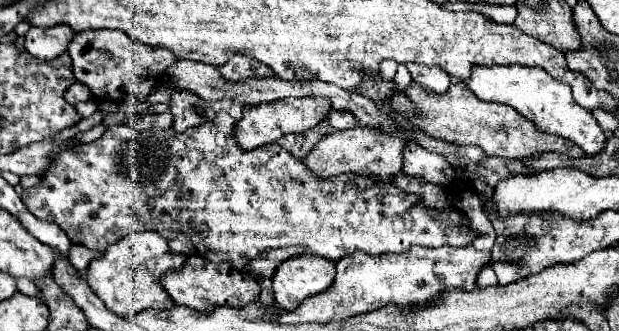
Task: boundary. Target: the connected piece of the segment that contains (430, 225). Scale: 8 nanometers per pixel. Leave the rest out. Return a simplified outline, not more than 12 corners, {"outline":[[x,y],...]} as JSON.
{"outline":[[234,118],[112,126],[22,190],[104,252],[190,236],[242,270],[262,250],[470,246],[456,208],[314,178]]}

